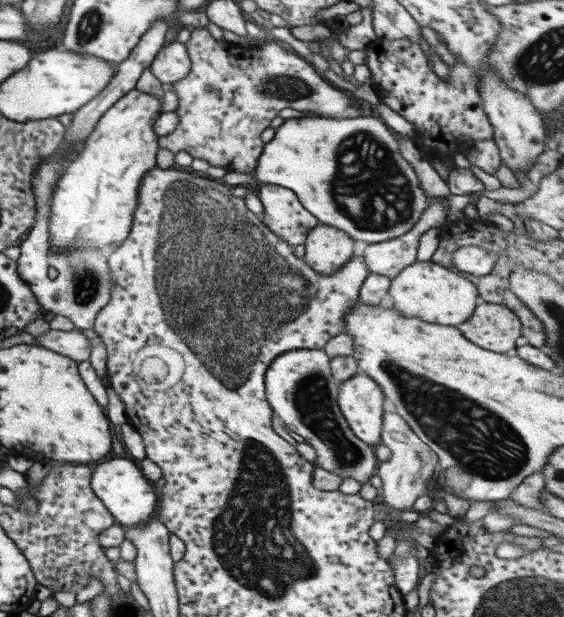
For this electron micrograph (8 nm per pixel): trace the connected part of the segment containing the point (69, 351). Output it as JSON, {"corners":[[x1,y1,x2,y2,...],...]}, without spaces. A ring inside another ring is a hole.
{"corners":[[49,329,34,338,36,346,45,347,64,357,69,357,72,361,81,362,89,358,91,341,76,329,70,331]]}

